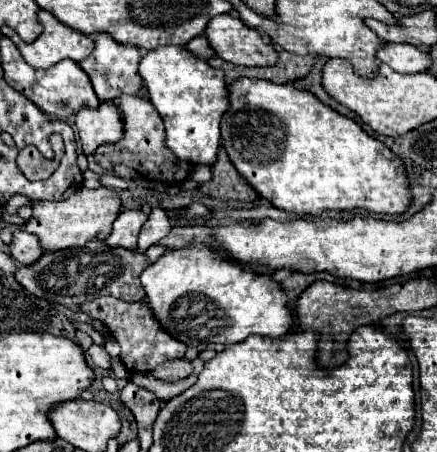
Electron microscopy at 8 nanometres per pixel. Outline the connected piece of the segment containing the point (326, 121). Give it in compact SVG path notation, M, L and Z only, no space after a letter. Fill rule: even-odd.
M236 79L230 87L228 87L228 93L230 93L230 107L228 111L224 113L222 117L222 147L226 149L232 165L236 167L236 171L248 181L248 185L264 199L268 199L274 207L282 209L282 211L288 211L288 213L310 213L310 215L320 215L322 211L328 211L328 209L334 209L334 211L346 211L346 209L366 209L370 213L386 213L386 215L400 215L406 211L408 203L410 203L410 195L408 195L408 177L406 177L406 171L404 171L404 165L402 161L388 149L384 147L380 141L372 139L370 135L364 133L364 129L336 113L334 109L326 107L324 103L320 103L312 93L308 91L302 91L298 87L294 87L292 83L288 85L276 85L272 81L266 81L266 79Z

